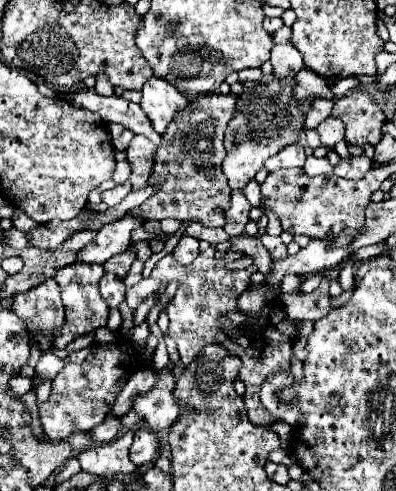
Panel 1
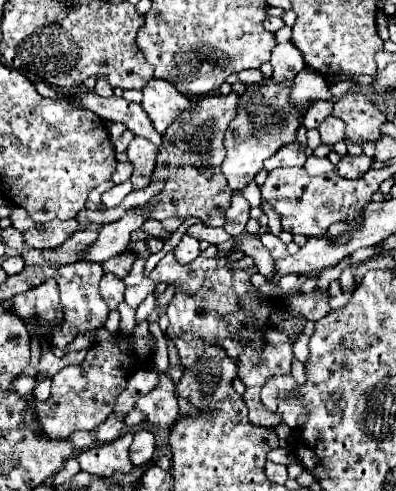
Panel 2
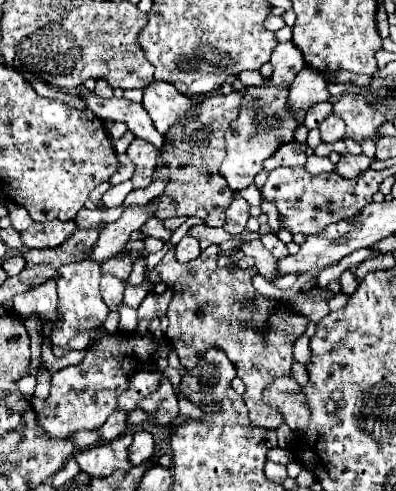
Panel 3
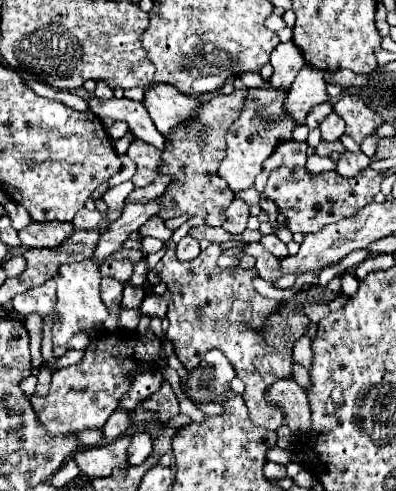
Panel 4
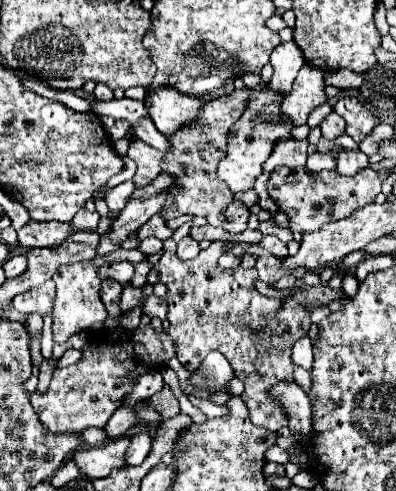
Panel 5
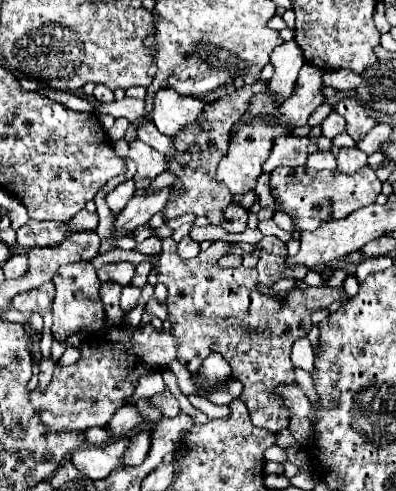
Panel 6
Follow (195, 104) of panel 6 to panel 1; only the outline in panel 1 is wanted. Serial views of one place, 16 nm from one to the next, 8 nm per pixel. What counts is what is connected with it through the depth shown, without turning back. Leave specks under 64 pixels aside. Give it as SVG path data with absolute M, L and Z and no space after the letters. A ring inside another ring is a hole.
M152 76L148 80L148 84L144 84L142 88L142 102L140 108L146 112L146 116L150 118L154 130L158 134L162 134L166 130L166 126L170 124L170 120L174 118L178 108L186 108L188 100L186 96L182 96L170 82Z

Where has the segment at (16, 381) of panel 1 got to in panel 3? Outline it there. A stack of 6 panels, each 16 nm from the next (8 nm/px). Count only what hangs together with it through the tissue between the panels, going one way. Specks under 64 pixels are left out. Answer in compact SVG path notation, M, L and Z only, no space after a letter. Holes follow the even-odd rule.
M26 376L20 379L16 385L23 395L31 396L34 394L34 390L37 384L36 376Z

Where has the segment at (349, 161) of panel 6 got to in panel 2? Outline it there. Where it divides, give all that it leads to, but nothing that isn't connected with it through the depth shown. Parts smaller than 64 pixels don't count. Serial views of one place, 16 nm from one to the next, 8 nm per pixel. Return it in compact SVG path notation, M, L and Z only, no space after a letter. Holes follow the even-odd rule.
M360 154L360 156L346 156L336 164L336 174L348 180L362 178L372 166L372 158Z

